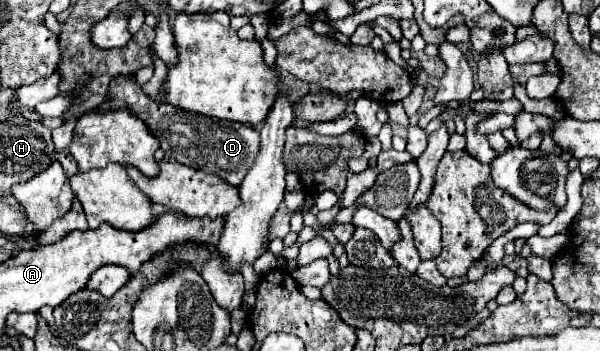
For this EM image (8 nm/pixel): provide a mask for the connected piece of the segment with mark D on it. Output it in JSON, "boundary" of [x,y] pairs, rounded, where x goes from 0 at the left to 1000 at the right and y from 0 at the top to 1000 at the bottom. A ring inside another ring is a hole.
{"boundary":[[[197,214],[193,225],[187,225],[180,276],[217,293],[220,328],[237,339],[250,362],[253,385],[267,402],[270,425],[283,430],[293,447],[293,459],[323,481],[337,481],[343,493],[370,499],[380,510],[380,521],[400,527],[410,487],[420,476],[430,442],[430,373],[423,362],[350,339],[340,328],[323,328],[323,322],[293,311],[290,299],[263,299],[253,282],[247,282],[247,271],[227,236],[223,214]],[[227,305],[243,305],[243,311],[227,311]]]}

